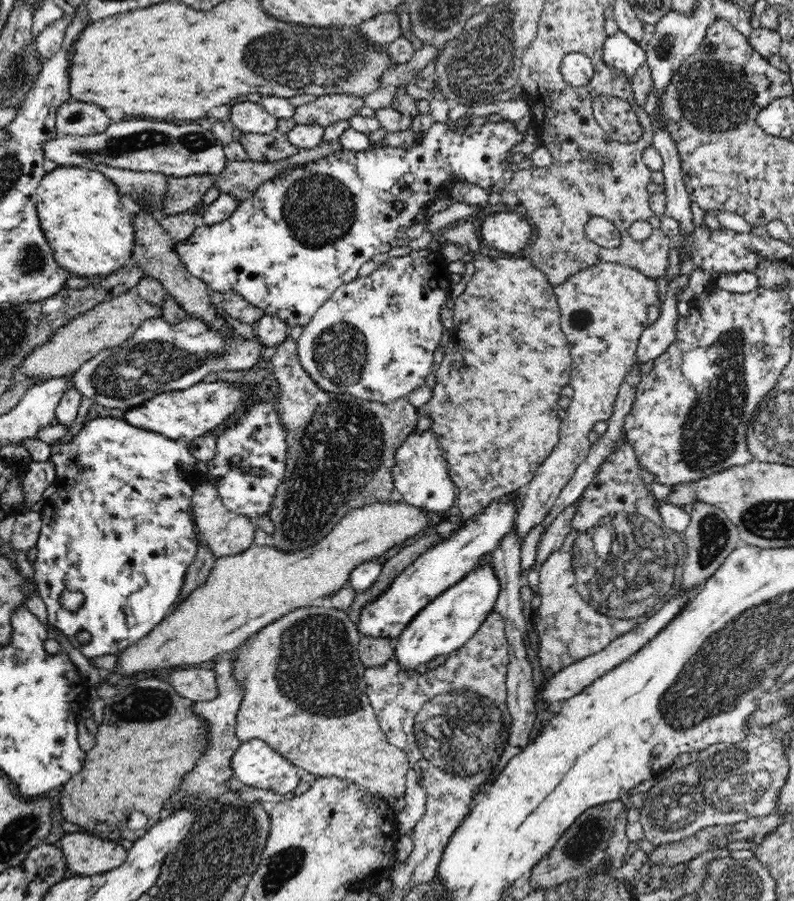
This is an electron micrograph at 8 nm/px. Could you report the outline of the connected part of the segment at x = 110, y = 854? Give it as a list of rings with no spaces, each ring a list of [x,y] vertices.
[[[84,832],[65,833],[56,845],[61,848],[70,875],[92,876],[118,868],[127,858],[119,843]]]

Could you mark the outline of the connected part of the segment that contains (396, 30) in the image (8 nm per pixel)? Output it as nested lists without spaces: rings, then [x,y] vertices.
[[[389,12],[373,16],[359,25],[358,31],[376,49],[386,50],[391,42],[403,36],[403,27],[400,26],[398,15],[398,13]]]

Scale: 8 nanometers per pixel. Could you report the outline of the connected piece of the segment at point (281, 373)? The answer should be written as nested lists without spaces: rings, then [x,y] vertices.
[[[290,336],[276,346],[269,362],[270,377],[278,382],[276,413],[287,432],[287,463],[267,514],[274,524],[274,533],[268,542],[284,552],[296,552],[320,542],[354,508],[374,502],[389,502],[390,492],[395,488],[392,479],[392,468],[396,464],[394,454],[406,436],[416,428],[418,416],[407,397],[384,404],[359,399],[348,393],[324,391],[302,367],[297,355],[297,342]]]

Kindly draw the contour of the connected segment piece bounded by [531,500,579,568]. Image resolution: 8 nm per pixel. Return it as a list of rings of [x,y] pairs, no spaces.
[[[576,500],[574,504],[570,504],[562,512],[559,512],[552,521],[552,524],[545,530],[537,548],[535,563],[531,568],[540,567],[552,552],[562,548],[565,536],[571,531],[571,520],[576,512],[578,501]]]

